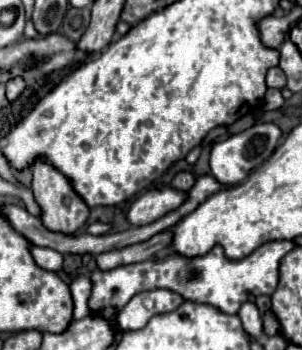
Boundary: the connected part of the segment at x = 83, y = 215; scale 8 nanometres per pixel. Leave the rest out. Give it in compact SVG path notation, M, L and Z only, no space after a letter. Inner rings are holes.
M39 157L33 161L33 183L31 183L31 189L33 189L33 195L37 199L37 203L41 205L43 209L43 215L41 215L41 221L43 225L47 225L47 229L51 231L61 231L61 233L75 233L79 227L85 225L87 217L89 217L89 207L87 203L73 191L69 179L57 171L47 159Z

